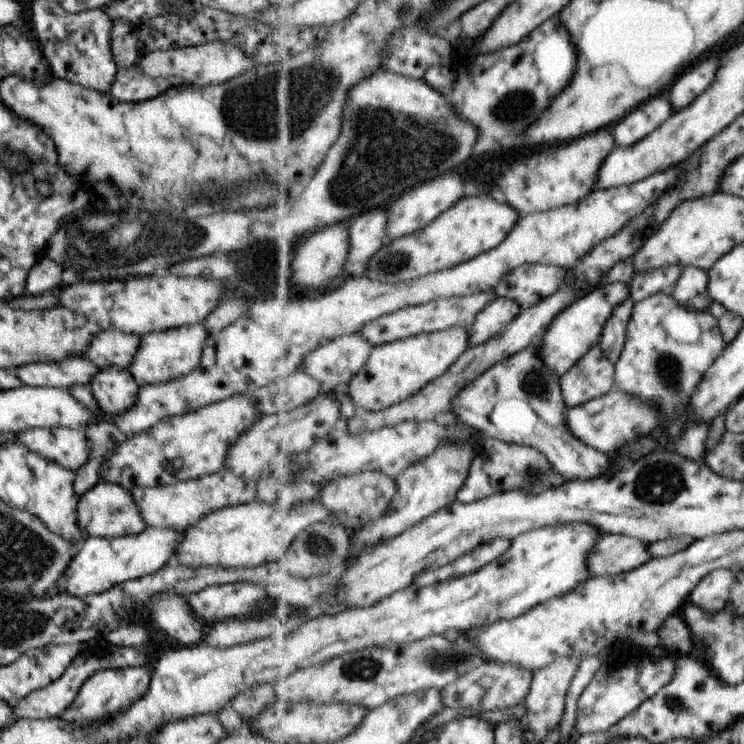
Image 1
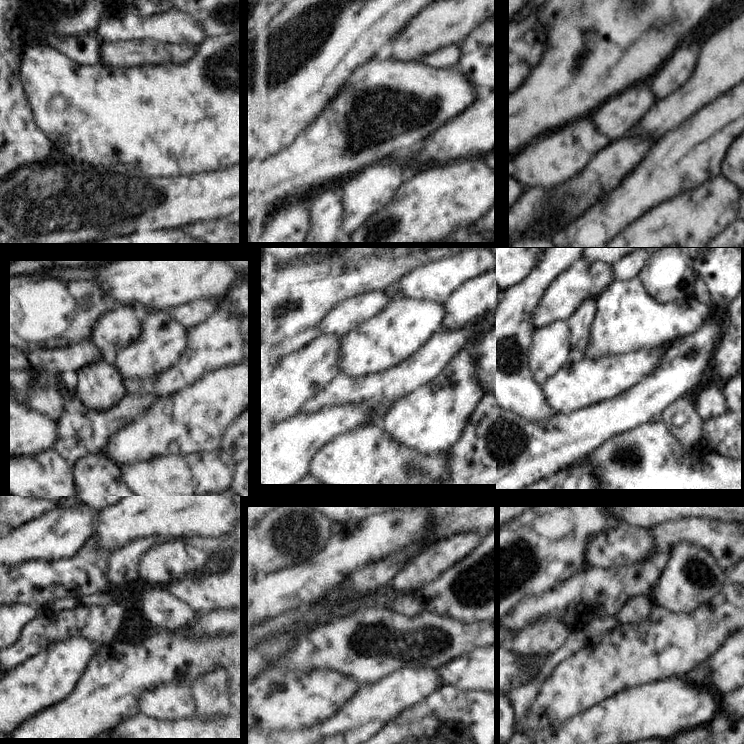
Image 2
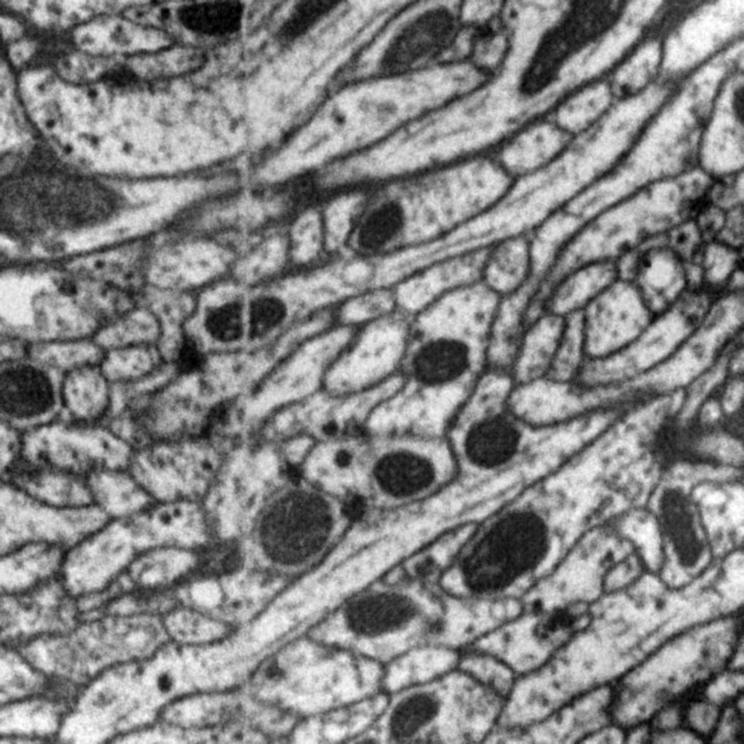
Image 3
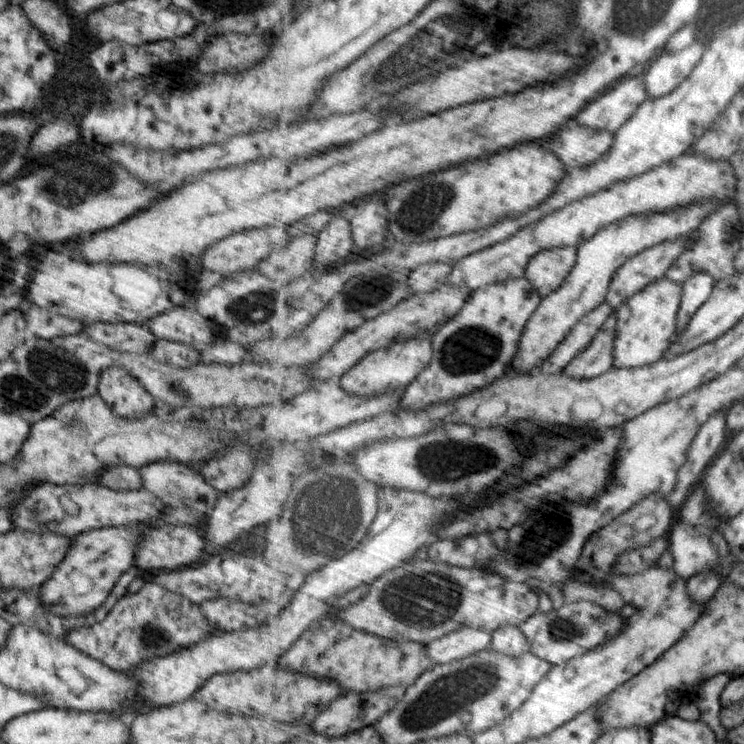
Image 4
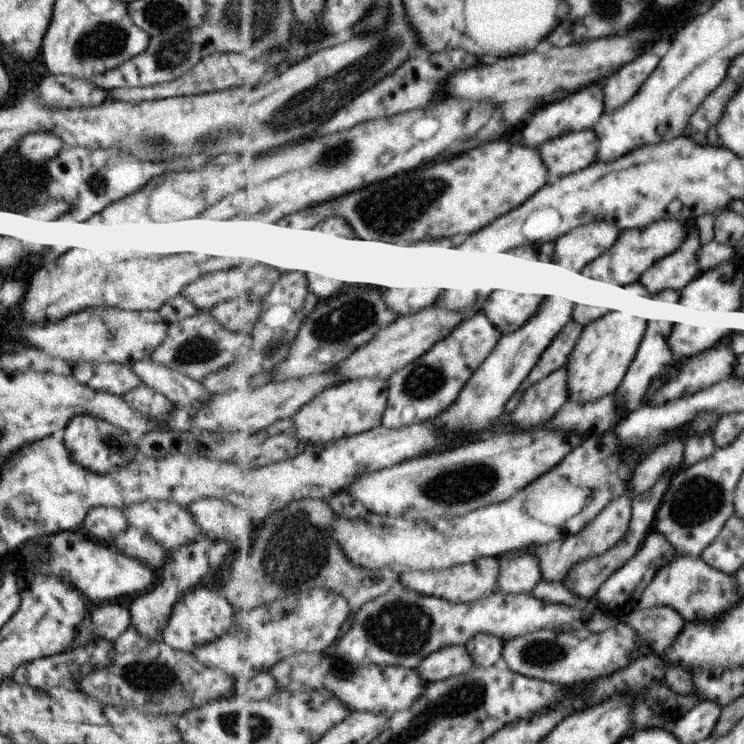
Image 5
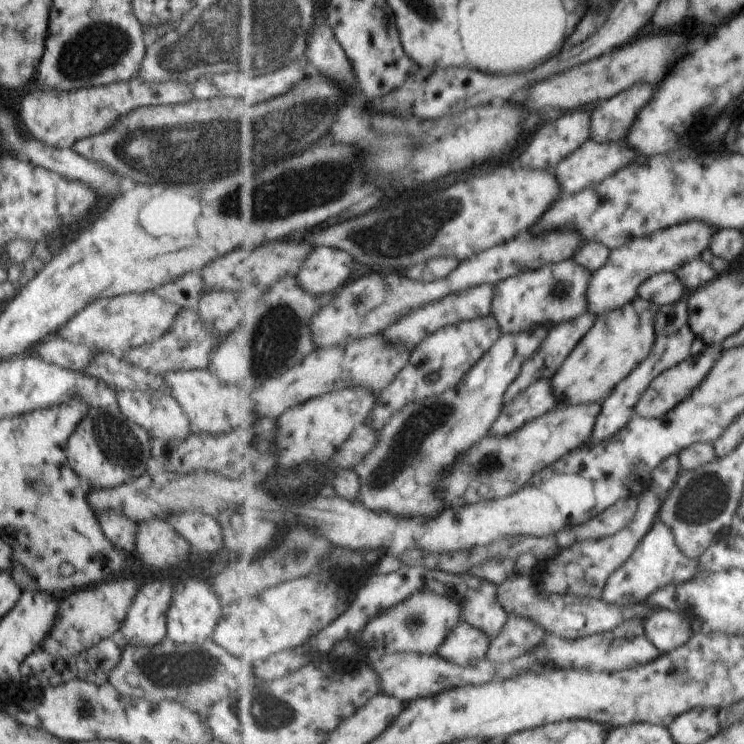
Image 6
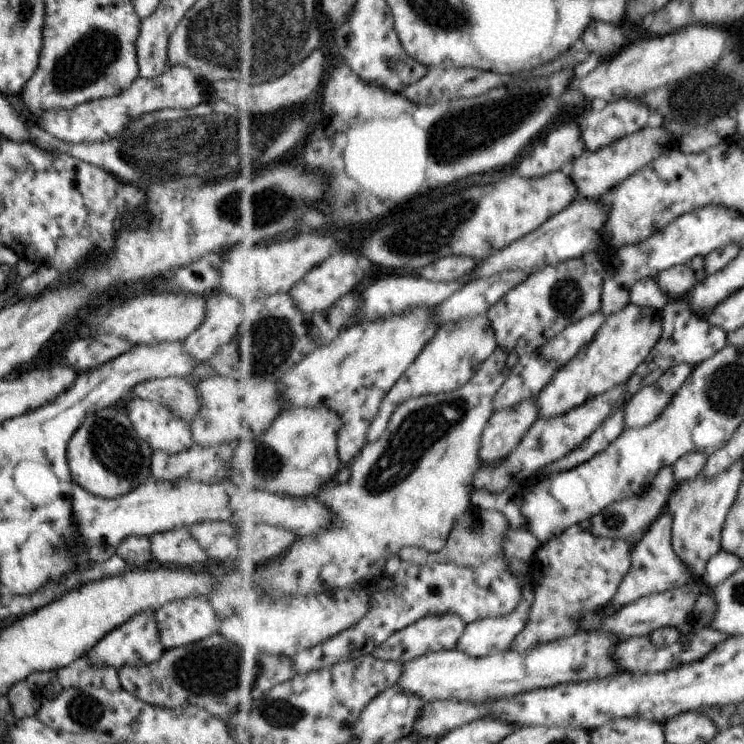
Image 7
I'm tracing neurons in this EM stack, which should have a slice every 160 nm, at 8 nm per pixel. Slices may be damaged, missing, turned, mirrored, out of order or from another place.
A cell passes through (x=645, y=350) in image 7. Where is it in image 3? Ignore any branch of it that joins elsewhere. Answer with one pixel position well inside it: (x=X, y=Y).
(x=619, y=317)

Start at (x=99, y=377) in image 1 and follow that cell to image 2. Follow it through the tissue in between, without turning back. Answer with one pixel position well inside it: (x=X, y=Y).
(x=99, y=385)

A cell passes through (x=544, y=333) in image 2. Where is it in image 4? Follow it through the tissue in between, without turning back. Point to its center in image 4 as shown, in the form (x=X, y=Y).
(x=582, y=337)

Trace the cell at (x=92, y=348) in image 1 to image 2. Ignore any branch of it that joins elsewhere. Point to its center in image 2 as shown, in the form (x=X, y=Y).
(x=118, y=327)

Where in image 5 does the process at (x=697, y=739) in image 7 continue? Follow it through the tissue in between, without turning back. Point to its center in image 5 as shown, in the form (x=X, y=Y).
(x=699, y=726)

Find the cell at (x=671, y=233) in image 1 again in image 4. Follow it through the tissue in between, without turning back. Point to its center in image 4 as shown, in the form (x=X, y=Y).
(x=589, y=285)

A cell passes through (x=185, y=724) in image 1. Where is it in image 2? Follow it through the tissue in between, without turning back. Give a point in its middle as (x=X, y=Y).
(x=162, y=703)

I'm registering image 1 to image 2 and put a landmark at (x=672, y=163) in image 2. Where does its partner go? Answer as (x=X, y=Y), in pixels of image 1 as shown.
(x=682, y=186)

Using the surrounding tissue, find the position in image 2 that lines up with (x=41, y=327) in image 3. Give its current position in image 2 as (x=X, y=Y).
(x=61, y=337)

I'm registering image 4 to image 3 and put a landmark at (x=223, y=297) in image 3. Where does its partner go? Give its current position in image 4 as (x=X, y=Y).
(x=258, y=278)

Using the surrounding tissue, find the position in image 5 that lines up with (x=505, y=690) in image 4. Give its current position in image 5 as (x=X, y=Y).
(x=480, y=712)

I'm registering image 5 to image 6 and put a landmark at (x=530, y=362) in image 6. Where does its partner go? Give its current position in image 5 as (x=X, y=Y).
(x=528, y=376)

